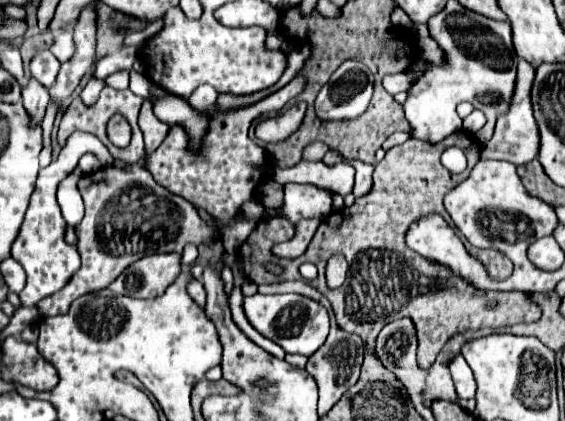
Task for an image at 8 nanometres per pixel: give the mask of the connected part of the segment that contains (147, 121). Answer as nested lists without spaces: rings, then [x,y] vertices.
[[[147,99],[141,107],[141,113],[139,113],[139,127],[143,131],[143,137],[145,137],[145,149],[155,151],[161,143],[163,143],[163,137],[167,137],[169,133],[169,127],[163,125],[163,121],[159,121],[155,115],[153,115],[153,109],[151,109],[151,99]]]

